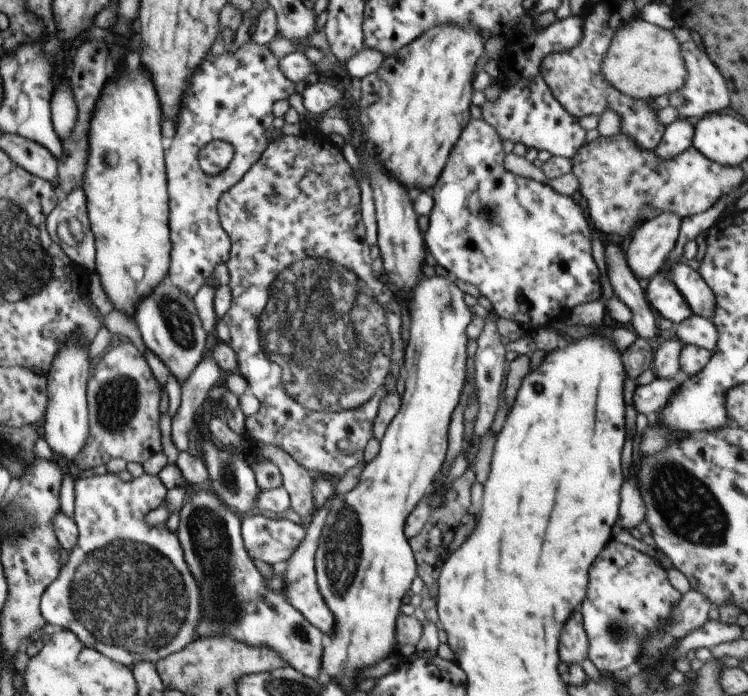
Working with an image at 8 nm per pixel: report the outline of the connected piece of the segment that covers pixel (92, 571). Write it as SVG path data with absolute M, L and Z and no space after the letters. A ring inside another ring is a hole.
M116 473L94 475L84 479L75 478L74 481L74 520L77 524L79 539L76 546L68 553L68 562L64 564L64 570L60 572L59 578L47 588L46 594L42 596L40 607L44 620L56 628L74 632L88 648L96 648L100 654L108 656L108 658L112 658L112 660L116 660L116 662L120 662L120 664L124 664L128 668L133 668L136 662L140 662L140 660L151 661L155 664L158 660L166 658L172 653L180 652L184 646L187 646L195 639L196 626L198 626L198 622L202 618L202 594L200 594L200 586L198 586L198 582L196 582L196 578L191 573L183 556L183 550L176 532L170 532L165 524L150 526L146 522L146 514L154 511L162 502L165 502L166 486L164 486L159 476L146 473L131 482L124 482L124 480L120 479L120 475Z

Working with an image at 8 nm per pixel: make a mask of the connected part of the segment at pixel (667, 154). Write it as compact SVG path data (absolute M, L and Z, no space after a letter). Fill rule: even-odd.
M677 119L665 126L660 144L654 149L660 160L672 160L693 146L695 126L690 119Z

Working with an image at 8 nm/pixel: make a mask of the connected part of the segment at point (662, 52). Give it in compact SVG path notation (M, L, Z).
M641 16L618 28L602 60L604 80L634 100L669 95L686 82L686 65L681 44L671 30L646 22Z

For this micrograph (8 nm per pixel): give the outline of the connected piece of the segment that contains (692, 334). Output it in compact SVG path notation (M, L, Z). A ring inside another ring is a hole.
M693 314L678 324L676 336L683 345L694 345L713 352L719 334L711 319Z

